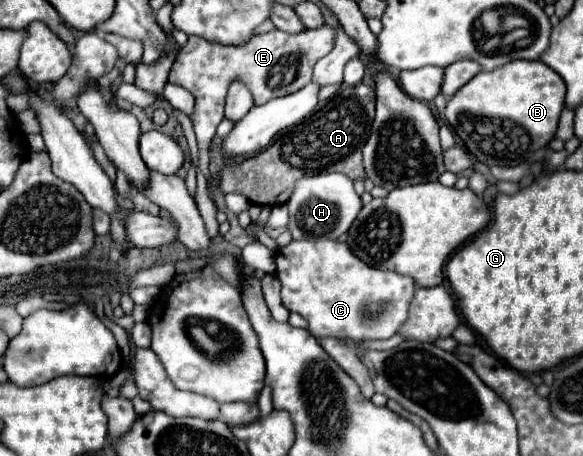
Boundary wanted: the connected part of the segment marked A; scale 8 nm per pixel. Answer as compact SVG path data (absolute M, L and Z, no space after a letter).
M358 83L352 87L344 87L334 99L326 103L326 107L318 109L304 123L294 129L282 133L270 147L266 147L260 155L244 159L242 163L226 165L220 171L218 187L226 193L240 193L254 205L284 205L288 201L288 193L292 193L292 185L296 179L304 175L316 173L332 173L340 171L352 179L364 175L362 165L362 147L368 141L370 125L374 121L374 101L376 93L372 87Z

